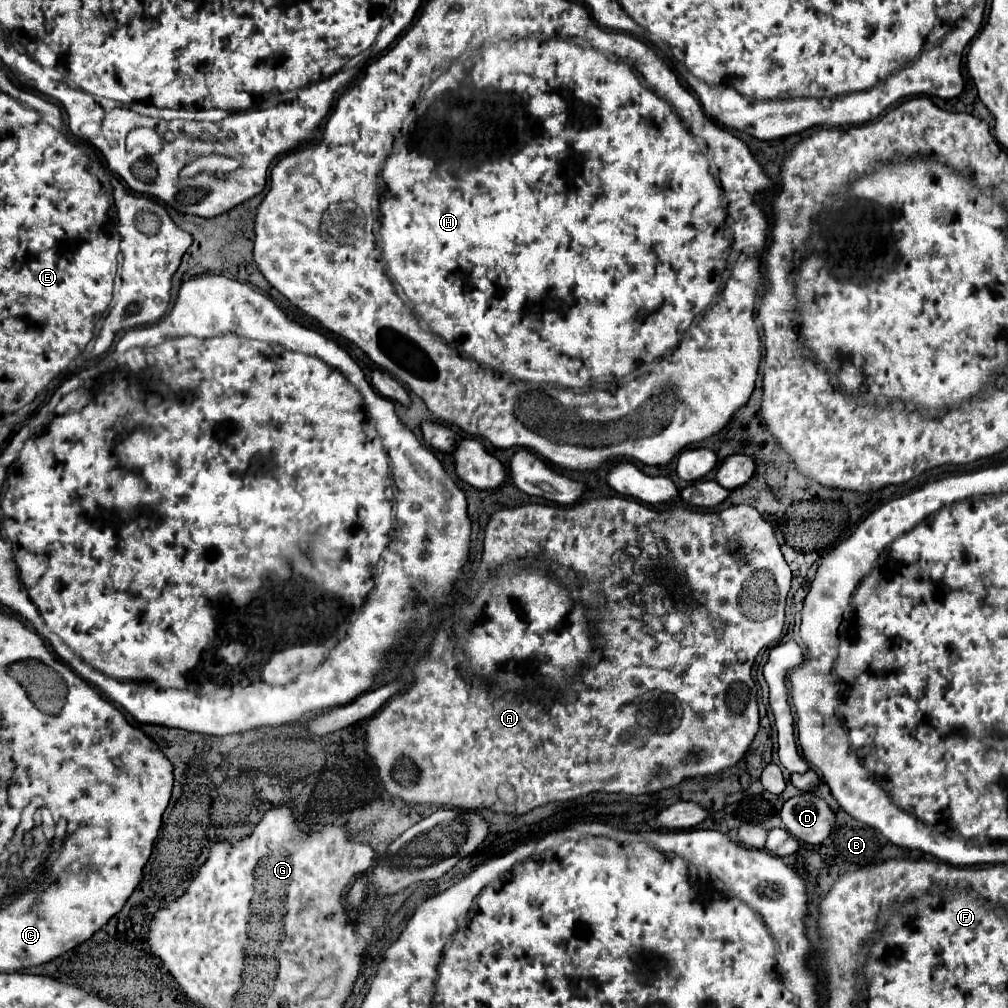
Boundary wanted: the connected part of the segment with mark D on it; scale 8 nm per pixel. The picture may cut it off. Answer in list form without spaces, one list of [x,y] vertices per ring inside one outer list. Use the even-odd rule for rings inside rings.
[[[805,792],[801,796],[789,798],[781,808],[781,820],[791,836],[801,842],[821,844],[835,826],[835,812],[829,804],[815,796],[813,792]]]

